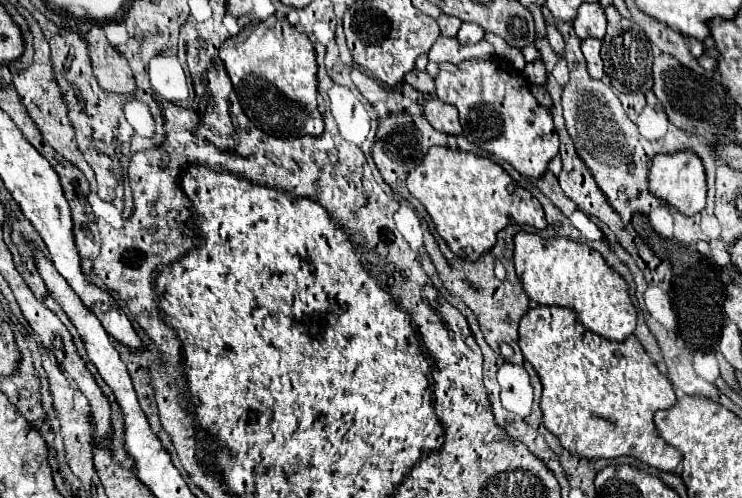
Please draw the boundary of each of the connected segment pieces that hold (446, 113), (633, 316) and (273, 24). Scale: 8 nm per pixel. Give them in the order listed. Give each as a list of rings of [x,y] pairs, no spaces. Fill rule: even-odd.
[[[429,99],[425,103],[425,119],[433,125],[433,129],[447,133],[447,135],[459,135],[459,115],[453,105],[445,105],[439,99]]]
[[[517,233],[513,237],[513,261],[517,277],[527,297],[537,305],[559,305],[575,311],[577,321],[589,331],[613,339],[627,339],[637,323],[637,311],[627,295],[627,283],[603,261],[591,247],[567,237],[541,239],[535,233]]]
[[[271,15],[265,21],[247,23],[237,37],[221,45],[219,57],[233,81],[245,115],[255,127],[267,135],[285,139],[323,133],[323,119],[317,111],[315,49],[309,37],[289,25],[285,17]]]

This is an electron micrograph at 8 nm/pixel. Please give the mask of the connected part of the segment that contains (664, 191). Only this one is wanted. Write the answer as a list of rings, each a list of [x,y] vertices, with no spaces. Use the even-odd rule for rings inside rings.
[[[691,151],[655,157],[653,165],[649,169],[649,191],[657,199],[661,199],[665,205],[677,209],[679,213],[683,213],[687,217],[701,213],[705,209],[707,185],[705,185],[705,171],[703,171],[699,157]]]

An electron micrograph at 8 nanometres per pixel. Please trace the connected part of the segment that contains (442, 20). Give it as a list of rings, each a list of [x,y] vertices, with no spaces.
[[[439,15],[437,23],[439,23],[439,27],[441,27],[441,35],[443,35],[443,37],[451,37],[451,39],[457,35],[459,25],[461,25],[461,21],[457,21],[457,19],[453,19],[453,17],[443,17],[443,15]]]

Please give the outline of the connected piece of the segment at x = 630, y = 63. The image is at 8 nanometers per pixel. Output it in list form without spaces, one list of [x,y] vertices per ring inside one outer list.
[[[613,5],[609,9],[605,9],[605,15],[607,15],[607,35],[603,39],[601,57],[605,63],[605,75],[611,79],[611,87],[621,93],[651,91],[653,55],[651,55],[651,43],[647,41],[645,33],[641,33],[641,29],[633,21],[623,19]]]

